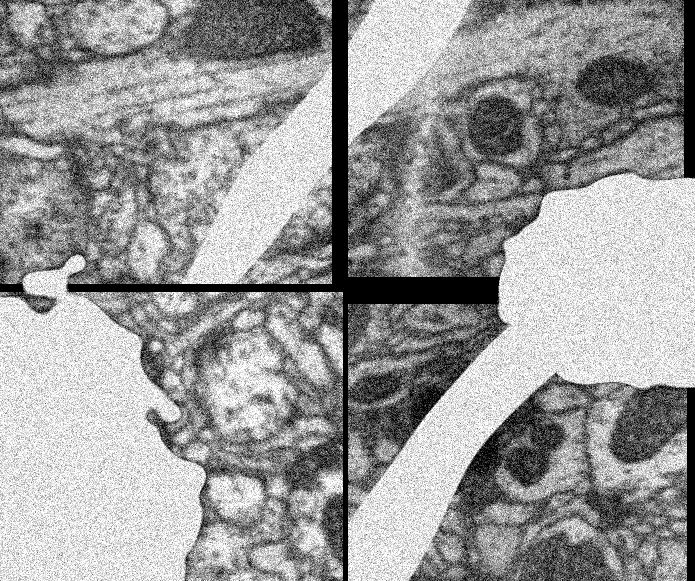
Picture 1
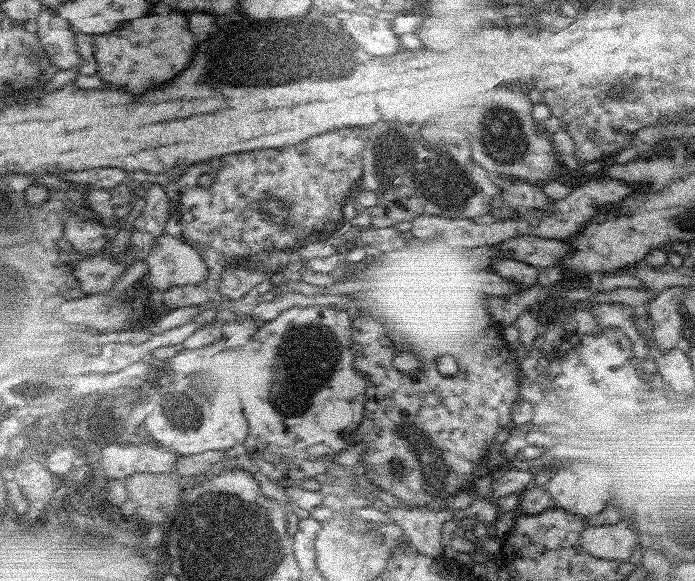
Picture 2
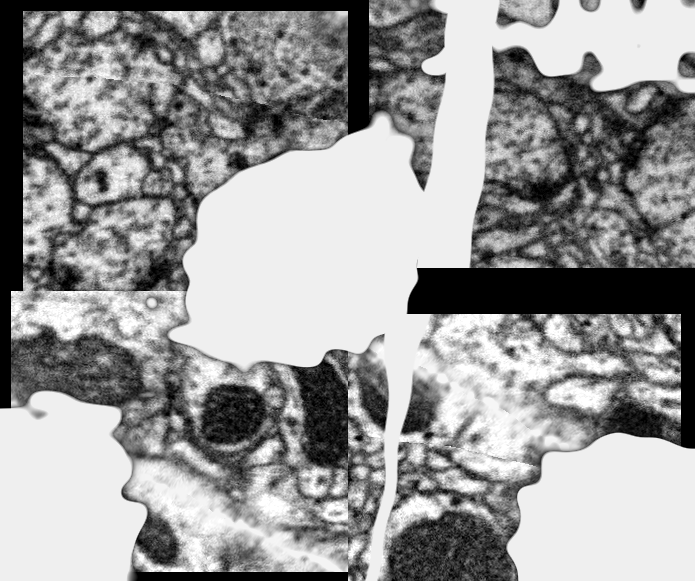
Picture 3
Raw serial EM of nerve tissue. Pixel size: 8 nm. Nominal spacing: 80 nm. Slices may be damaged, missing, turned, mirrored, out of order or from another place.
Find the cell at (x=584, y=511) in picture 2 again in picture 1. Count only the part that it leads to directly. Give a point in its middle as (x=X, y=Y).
(x=236, y=496)

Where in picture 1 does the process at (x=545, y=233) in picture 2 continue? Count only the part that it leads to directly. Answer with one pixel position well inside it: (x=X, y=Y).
(x=477, y=216)

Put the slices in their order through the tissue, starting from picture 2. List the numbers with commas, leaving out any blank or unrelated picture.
2, 1, 3

